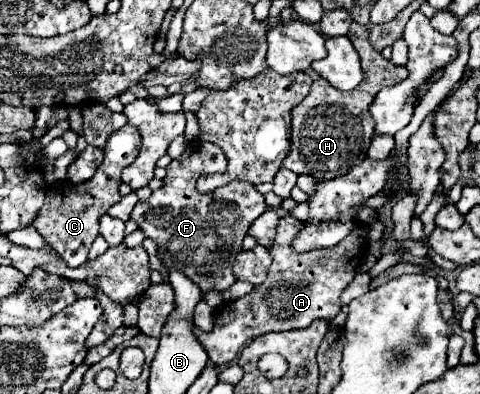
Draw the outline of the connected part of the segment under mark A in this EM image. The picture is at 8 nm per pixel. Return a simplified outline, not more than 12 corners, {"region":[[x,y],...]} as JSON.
{"region":[[278,220],[272,266],[250,294],[192,328],[214,364],[256,336],[342,310],[368,254],[358,224],[334,248],[294,254],[302,222]]}

